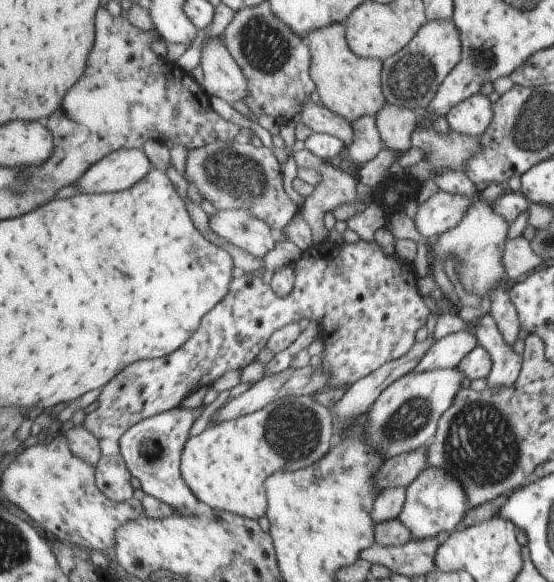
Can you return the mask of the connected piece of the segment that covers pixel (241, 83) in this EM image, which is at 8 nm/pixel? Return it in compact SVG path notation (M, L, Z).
M222 37L207 38L201 54L200 65L205 76L201 88L205 88L207 96L217 96L230 105L248 96L248 79Z

